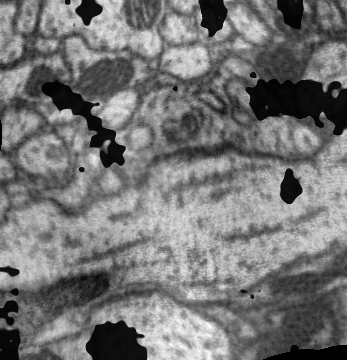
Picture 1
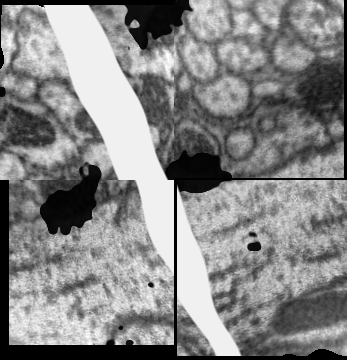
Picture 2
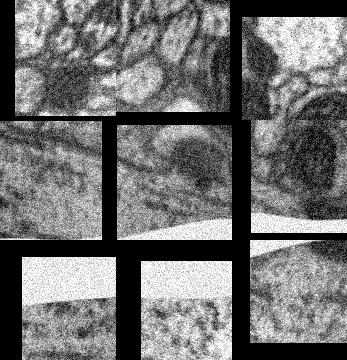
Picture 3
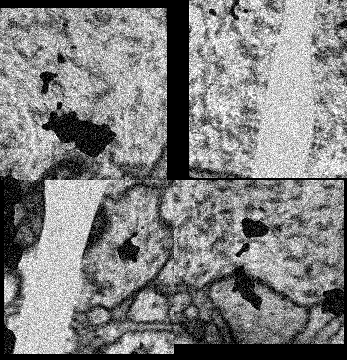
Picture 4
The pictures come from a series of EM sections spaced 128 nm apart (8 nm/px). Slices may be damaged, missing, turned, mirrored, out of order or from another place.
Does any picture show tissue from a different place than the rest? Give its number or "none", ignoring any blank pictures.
4

